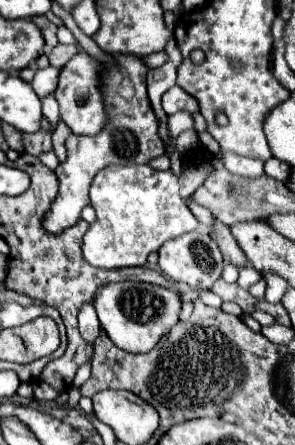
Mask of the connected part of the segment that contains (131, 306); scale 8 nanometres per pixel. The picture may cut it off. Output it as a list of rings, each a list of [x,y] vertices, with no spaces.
[[[144,282],[104,284],[94,294],[94,310],[98,314],[102,330],[118,348],[132,354],[152,350],[158,344],[158,340],[166,336],[170,328],[178,322],[180,308],[180,294]]]

